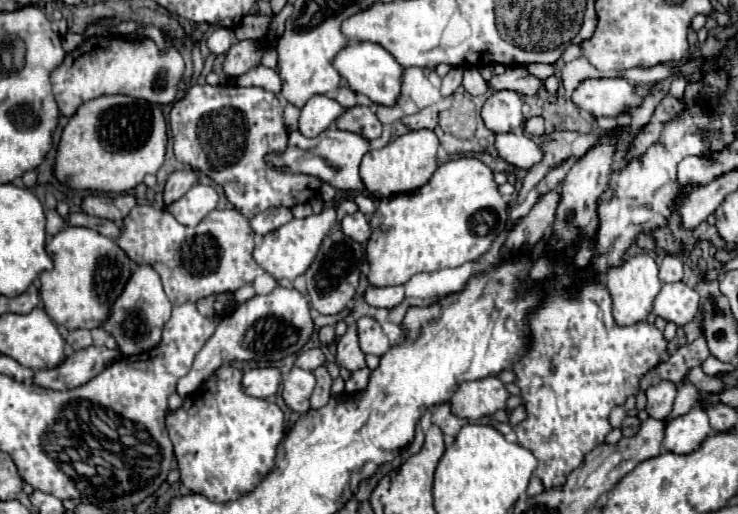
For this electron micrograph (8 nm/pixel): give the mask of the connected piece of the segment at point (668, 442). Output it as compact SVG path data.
M692 407L686 415L666 423L662 447L672 453L692 453L710 433L712 427L704 409Z

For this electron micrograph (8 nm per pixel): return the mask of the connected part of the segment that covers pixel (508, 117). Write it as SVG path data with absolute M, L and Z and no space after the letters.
M496 91L482 107L482 119L494 133L508 133L524 123L522 97L514 91Z

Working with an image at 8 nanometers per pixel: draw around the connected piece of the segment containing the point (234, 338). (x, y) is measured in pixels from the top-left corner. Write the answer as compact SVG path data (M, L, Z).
M276 285L276 289L268 295L256 295L246 303L238 305L230 315L226 315L212 339L202 347L196 355L194 365L188 375L178 381L178 395L186 397L196 391L222 363L232 361L280 361L288 355L298 353L312 337L314 321L310 315L310 303L304 293L294 289L292 285Z

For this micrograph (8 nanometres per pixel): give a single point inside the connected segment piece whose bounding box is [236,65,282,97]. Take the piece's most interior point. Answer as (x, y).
(266, 79)

